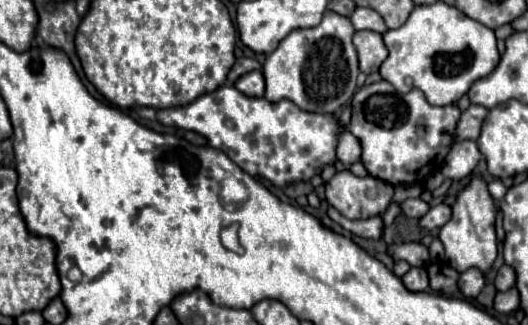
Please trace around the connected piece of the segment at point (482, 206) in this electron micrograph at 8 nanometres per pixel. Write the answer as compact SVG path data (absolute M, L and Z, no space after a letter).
M473 177L473 181L457 195L457 203L453 205L453 217L439 231L439 239L445 247L447 263L463 273L471 267L489 273L495 257L497 257L497 237L495 237L495 201L487 191L487 183L481 177Z

